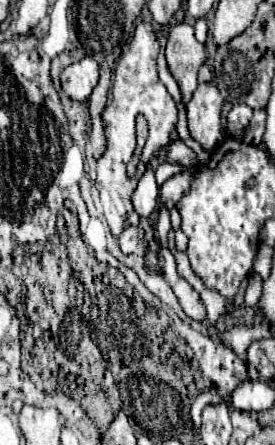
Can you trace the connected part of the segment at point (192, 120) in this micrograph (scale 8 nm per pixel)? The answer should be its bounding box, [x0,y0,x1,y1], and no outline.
[187,82,225,152]

